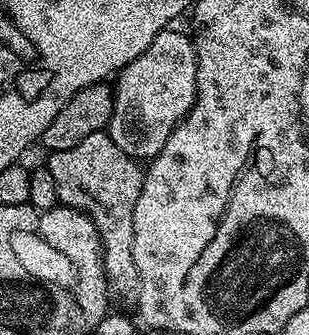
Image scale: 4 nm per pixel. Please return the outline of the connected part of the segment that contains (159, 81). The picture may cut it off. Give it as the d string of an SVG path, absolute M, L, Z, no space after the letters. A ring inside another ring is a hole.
M170 26L155 34L155 38L151 38L151 46L147 46L147 50L143 50L135 62L116 73L117 84L112 85L114 110L107 127L109 137L115 146L119 146L119 150L123 150L123 154L138 162L148 162L157 156L159 150L163 150L167 138L171 138L177 125L197 103L197 51L193 49L192 39L175 29Z

